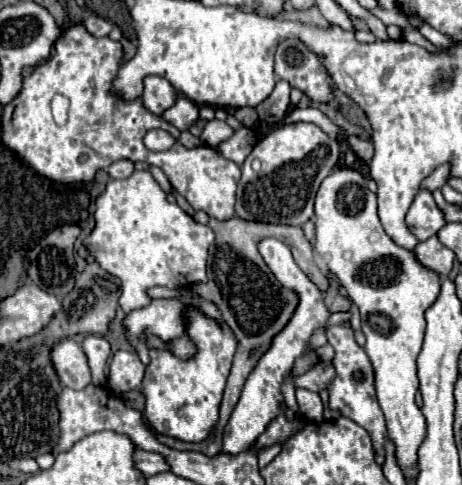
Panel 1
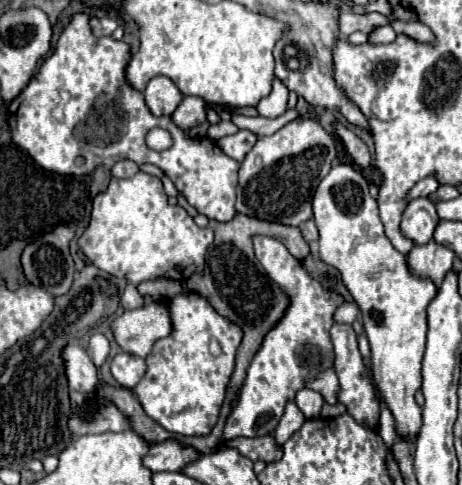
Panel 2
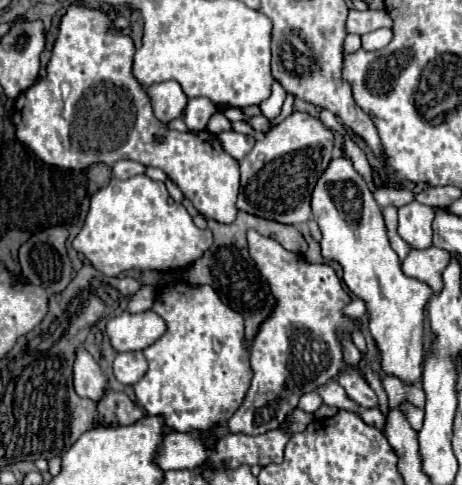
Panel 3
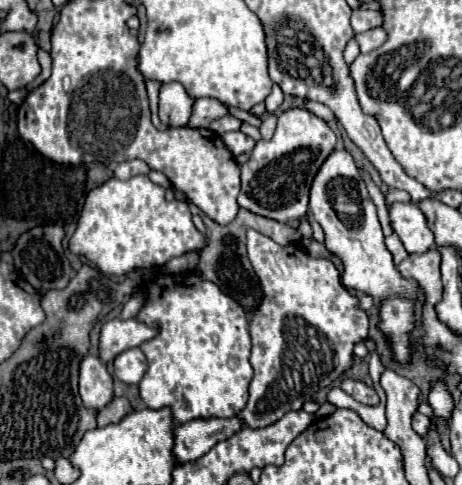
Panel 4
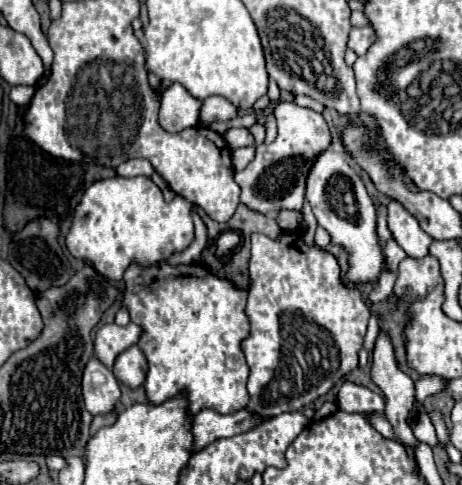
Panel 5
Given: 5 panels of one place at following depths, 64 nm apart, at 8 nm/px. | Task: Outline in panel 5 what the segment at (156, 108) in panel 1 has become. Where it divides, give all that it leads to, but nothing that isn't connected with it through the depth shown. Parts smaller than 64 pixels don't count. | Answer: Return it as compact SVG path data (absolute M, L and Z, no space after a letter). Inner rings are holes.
M170 84L160 98L160 126L166 132L180 132L184 128L196 126L200 104L202 102L190 96L182 84Z

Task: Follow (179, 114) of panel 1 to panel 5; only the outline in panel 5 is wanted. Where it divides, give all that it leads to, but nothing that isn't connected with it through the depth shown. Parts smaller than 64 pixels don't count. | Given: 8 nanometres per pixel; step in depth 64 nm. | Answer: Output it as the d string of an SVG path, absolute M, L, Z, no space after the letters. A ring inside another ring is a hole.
M210 96L202 100L200 106L200 126L210 126L216 120L230 120L236 118L238 108L234 104L230 104L226 98L222 96Z

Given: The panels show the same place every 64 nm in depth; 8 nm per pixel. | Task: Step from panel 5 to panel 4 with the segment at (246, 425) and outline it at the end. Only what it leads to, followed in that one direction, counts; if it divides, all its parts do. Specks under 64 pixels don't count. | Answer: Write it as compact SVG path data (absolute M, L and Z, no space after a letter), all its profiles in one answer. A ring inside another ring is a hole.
M210 418L210 420L190 420L182 426L172 430L174 448L172 456L176 464L196 462L200 456L208 454L210 448L220 442L228 440L234 432L238 432L244 424L238 418Z

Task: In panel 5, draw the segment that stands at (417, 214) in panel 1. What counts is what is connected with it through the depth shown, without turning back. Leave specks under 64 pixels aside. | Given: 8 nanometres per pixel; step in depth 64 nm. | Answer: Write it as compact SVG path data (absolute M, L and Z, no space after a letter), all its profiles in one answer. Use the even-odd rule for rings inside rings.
M398 200L388 204L388 228L408 256L424 258L428 254L432 236L420 228L416 216L412 216Z

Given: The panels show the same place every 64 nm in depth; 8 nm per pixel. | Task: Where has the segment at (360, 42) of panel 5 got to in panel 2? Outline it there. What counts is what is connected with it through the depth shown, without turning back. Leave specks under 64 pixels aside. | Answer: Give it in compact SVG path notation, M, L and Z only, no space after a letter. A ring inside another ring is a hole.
M380 26L376 28L372 34L370 34L370 42L372 44L388 44L388 42L394 42L396 40L396 32L392 26Z

